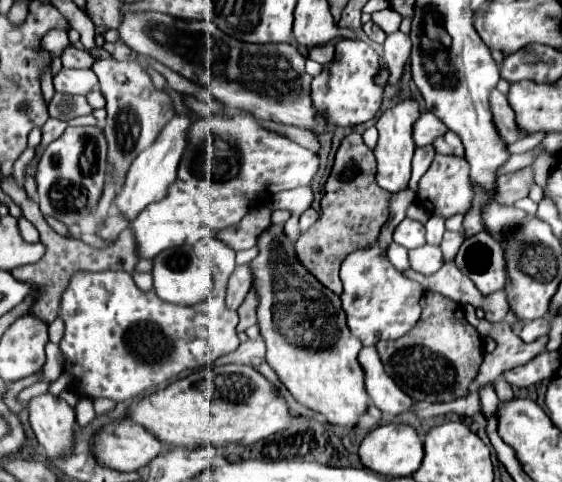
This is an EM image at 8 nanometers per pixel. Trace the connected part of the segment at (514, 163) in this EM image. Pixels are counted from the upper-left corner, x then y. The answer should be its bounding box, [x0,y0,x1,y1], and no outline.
[497,147,541,175]

